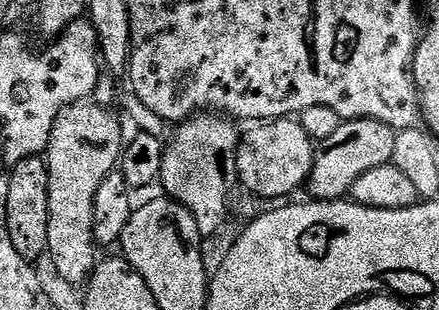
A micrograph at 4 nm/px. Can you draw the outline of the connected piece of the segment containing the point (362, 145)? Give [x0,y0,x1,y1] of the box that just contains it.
[308,119,394,201]

